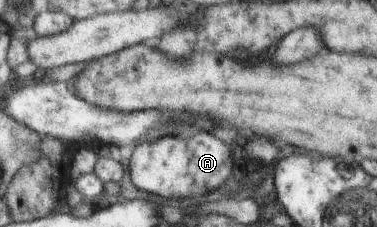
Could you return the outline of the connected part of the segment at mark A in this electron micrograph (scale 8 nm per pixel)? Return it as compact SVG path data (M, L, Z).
M209 132L193 136L167 136L155 142L143 142L133 149L130 172L133 183L145 192L173 201L187 196L200 196L220 188L233 170L229 148Z

